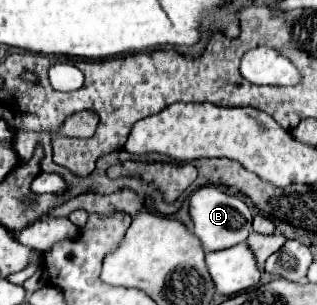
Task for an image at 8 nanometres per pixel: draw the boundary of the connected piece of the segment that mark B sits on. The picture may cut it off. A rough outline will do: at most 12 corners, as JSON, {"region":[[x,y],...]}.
{"region":[[219,185],[189,197],[203,251],[243,243],[251,209]]}

